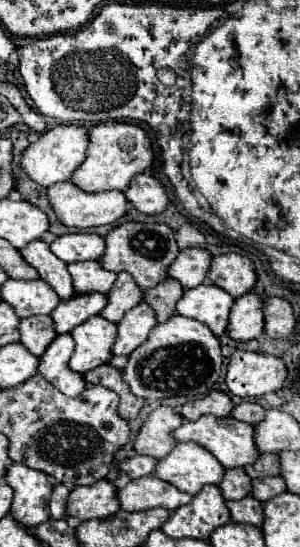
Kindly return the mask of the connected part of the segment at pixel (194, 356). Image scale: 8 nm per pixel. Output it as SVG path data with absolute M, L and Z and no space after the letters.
M174 314L164 324L156 324L148 340L130 354L128 364L122 368L122 378L134 396L152 402L178 394L208 394L220 376L220 366L220 344L208 326Z

